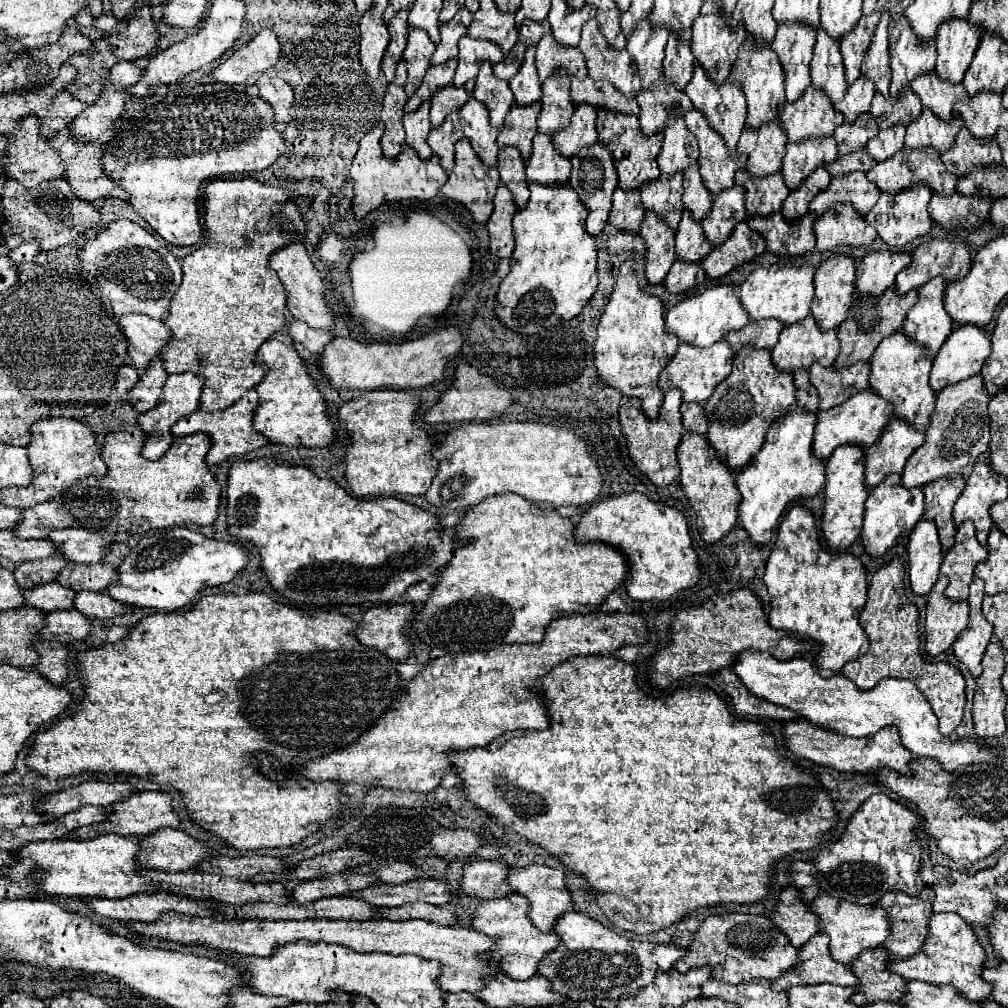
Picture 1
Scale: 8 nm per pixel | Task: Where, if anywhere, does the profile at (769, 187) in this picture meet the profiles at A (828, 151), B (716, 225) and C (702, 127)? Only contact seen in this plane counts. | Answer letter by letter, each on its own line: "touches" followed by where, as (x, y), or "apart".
A: touches (784, 182)
B: touches (743, 198)
C: touches (733, 177)

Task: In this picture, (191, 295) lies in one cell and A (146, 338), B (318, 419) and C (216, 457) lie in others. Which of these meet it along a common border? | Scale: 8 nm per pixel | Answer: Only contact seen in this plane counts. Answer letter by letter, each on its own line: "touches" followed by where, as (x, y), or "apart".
A: touches (167, 339)
B: touches (257, 363)
C: touches (228, 406)

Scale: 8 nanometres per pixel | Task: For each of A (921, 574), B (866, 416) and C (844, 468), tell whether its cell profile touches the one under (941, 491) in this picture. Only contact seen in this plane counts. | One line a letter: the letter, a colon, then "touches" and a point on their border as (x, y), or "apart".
A: touches (937, 533)
B: apart
C: apart

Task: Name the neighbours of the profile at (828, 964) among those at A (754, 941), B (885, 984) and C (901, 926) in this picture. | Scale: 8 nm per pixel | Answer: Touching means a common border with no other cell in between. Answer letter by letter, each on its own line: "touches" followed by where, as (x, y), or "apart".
A: touches (790, 968)
B: touches (854, 975)
C: apart

